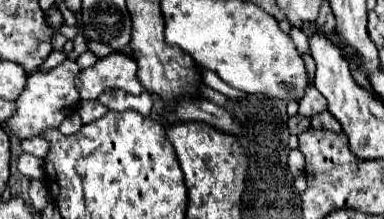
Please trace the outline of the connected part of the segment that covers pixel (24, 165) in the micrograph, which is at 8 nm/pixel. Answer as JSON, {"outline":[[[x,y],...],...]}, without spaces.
{"outline":[[[22,153],[18,159],[18,171],[22,175],[26,175],[28,179],[42,179],[44,177],[44,167],[42,167],[42,159],[30,155],[30,153]]]}

